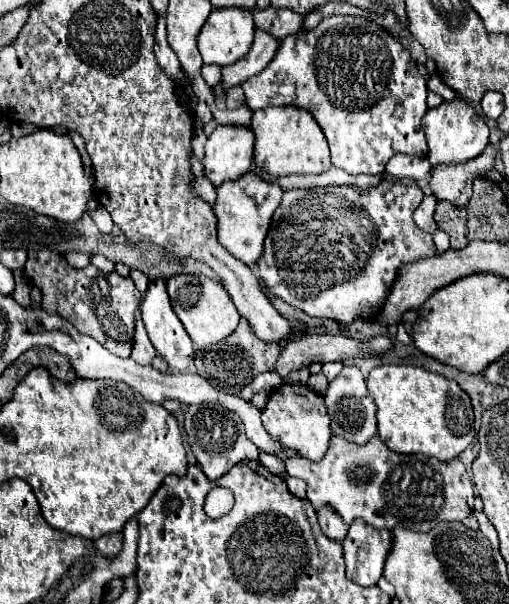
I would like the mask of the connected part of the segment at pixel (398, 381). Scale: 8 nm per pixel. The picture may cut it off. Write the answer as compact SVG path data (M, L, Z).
M380 365L366 379L376 401L378 435L396 453L424 453L440 461L458 457L474 441L474 411L460 385L422 367Z

